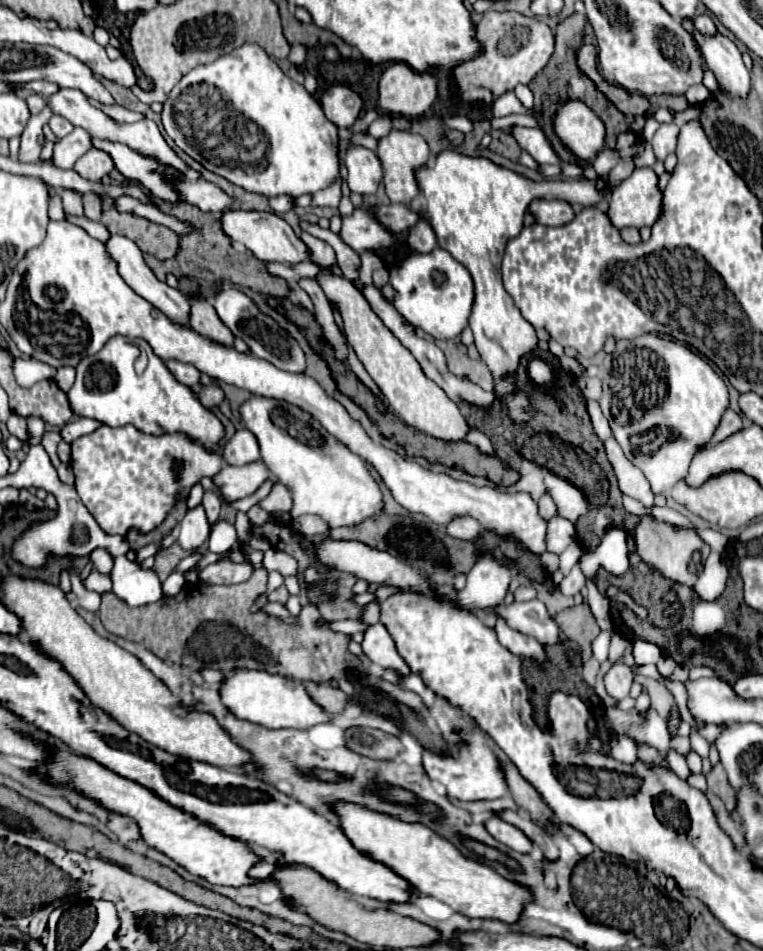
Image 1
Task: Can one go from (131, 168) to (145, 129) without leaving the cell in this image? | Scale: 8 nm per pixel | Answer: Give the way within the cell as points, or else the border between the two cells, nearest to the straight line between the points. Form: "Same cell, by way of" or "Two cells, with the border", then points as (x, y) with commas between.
Two cells, with the border (91, 139), (99, 138), (125, 144), (134, 152), (138, 152), (142, 156), (148, 156), (148, 158), (153, 158), (158, 164), (173, 168), (178, 176)

